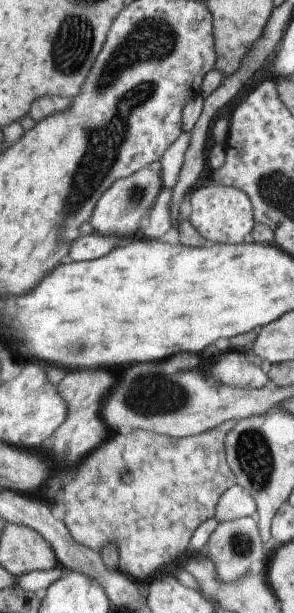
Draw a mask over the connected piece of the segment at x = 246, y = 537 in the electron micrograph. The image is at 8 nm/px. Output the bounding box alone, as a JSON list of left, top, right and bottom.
[203,516,268,583]

